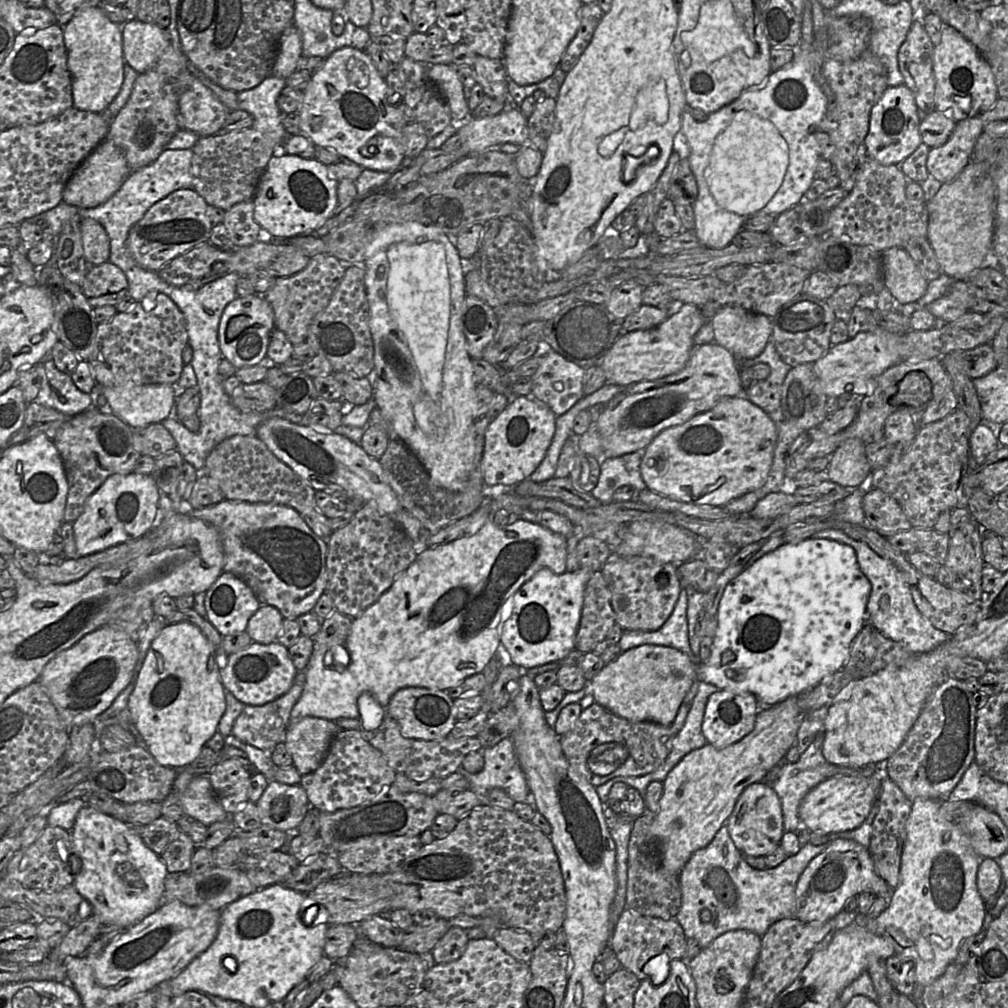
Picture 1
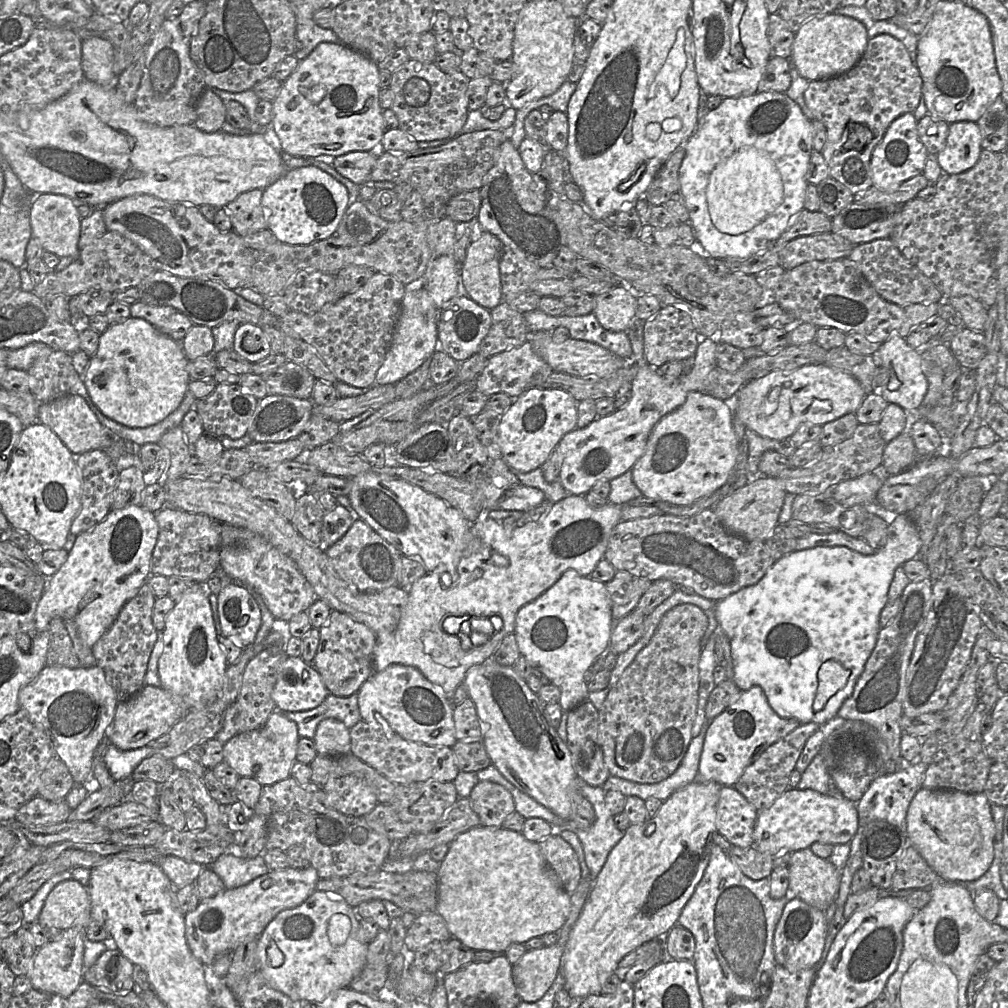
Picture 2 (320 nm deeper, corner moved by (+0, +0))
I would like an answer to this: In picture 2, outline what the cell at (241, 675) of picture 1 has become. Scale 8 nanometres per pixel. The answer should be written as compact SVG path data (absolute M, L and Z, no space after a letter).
M287 657L280 665L272 698L279 711L307 711L329 695L319 672L301 657Z

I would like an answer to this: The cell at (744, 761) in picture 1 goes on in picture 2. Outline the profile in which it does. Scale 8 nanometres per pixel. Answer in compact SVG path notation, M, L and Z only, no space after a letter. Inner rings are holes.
M694 781L685 787L674 792L667 800L663 801L660 809L652 818L648 818L643 824L631 824L624 832L622 839L615 845L609 853L607 860L593 882L592 888L586 900L586 903L581 910L581 913L573 925L564 952L561 957L561 970L565 978L564 989L567 990L571 997L579 997L581 999L601 993L602 985L606 979L618 970L619 961L628 953L641 946L642 944L658 937L665 937L669 930L677 924L679 915L692 896L697 884L700 882L705 869L709 863L711 848L713 845L713 837L718 832L716 825L717 803L719 799L721 785L717 782L698 782ZM649 823L654 823L655 831L650 835L645 835L645 829Z

